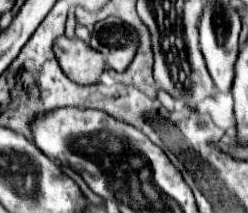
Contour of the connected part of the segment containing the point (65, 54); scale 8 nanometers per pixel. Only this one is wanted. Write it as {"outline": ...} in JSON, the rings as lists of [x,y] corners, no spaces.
{"outline":[[[57,39],[55,55],[63,73],[79,85],[99,83],[101,73],[105,71],[105,59],[99,51],[91,49],[81,39]]]}

